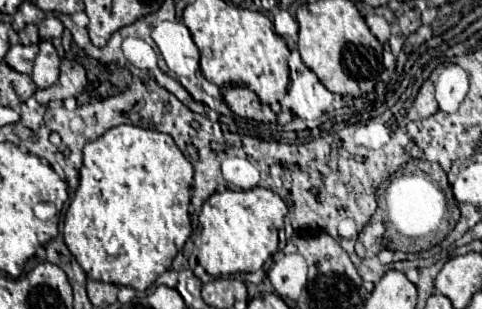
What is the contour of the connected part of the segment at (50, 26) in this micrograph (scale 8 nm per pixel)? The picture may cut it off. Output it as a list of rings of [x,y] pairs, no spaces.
[[[48,16],[40,22],[40,38],[62,38],[64,24],[56,16]]]

